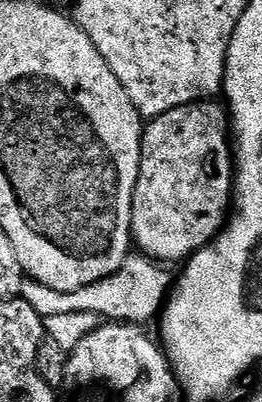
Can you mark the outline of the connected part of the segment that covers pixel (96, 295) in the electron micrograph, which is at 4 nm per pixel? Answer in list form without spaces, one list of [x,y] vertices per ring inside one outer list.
[[[130,254],[126,262],[114,274],[102,278],[98,282],[90,282],[90,286],[82,286],[82,290],[59,292],[50,290],[50,286],[40,284],[31,278],[25,279],[22,298],[40,316],[104,316],[105,321],[122,324],[147,325],[147,320],[155,321],[161,315],[170,289],[174,284],[174,276],[167,272],[163,263],[152,260],[143,254]]]

